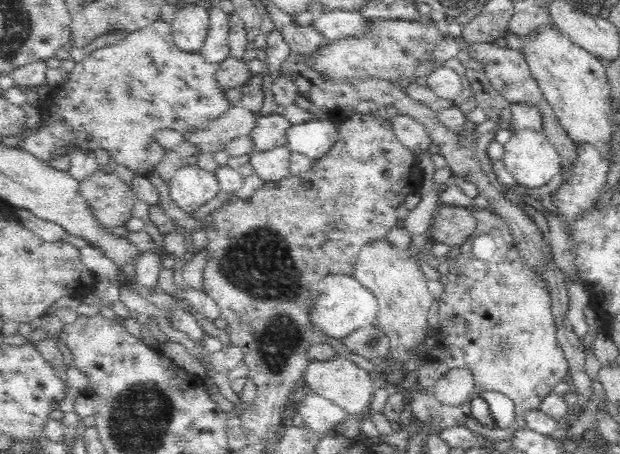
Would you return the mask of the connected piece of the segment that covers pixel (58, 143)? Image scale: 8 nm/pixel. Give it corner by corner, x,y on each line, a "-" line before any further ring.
159,19
140,31
130,32
118,44
90,51
82,61
75,62
66,83
52,88
36,105
42,115
42,127
25,136
16,147
51,163
55,156
67,154
64,145
76,143
82,149
105,149
112,165
129,167
135,173
153,171
160,161
160,155
152,155
156,131
174,129
184,134
205,130
217,117
232,109
224,95
226,91
217,80
218,65
204,61
201,52
188,53
178,49
173,39
172,24

